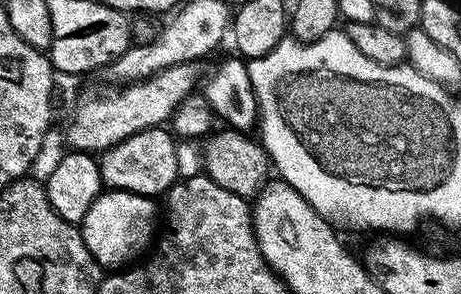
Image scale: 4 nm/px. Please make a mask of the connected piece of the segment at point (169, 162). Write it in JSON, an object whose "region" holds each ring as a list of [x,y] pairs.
{"region":[[[154,126],[142,130],[111,146],[98,155],[99,171],[104,187],[110,190],[124,190],[141,197],[154,199],[166,195],[180,176],[177,168],[177,142],[170,129]]]}

